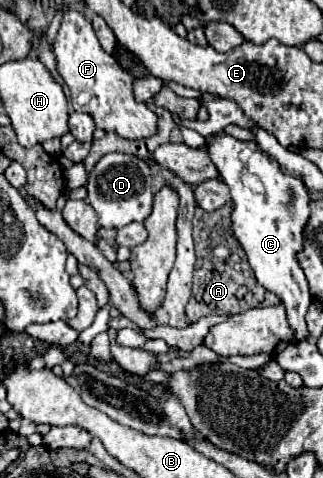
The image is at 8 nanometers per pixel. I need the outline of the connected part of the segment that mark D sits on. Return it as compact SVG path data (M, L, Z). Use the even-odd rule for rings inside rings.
M127 153L103 155L87 179L87 201L99 215L99 225L105 229L119 229L131 221L145 221L151 213L153 191L151 191L149 165Z

